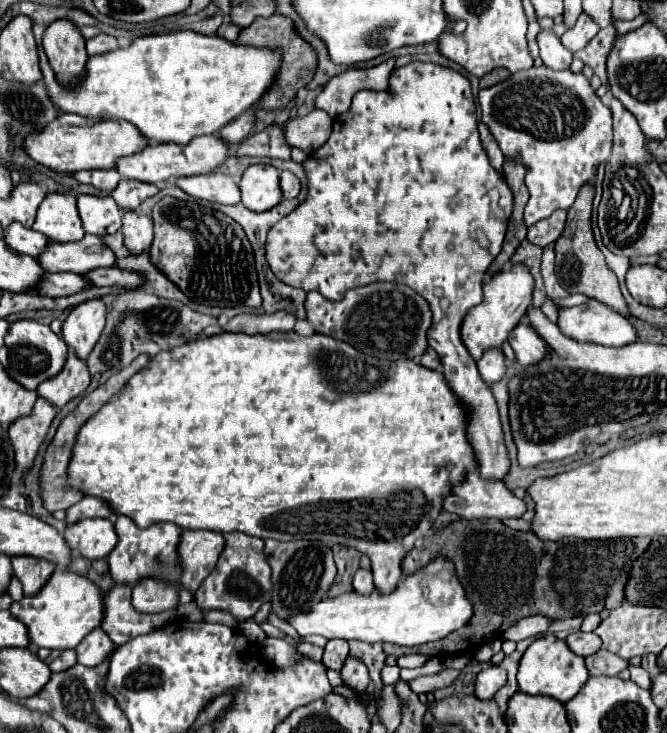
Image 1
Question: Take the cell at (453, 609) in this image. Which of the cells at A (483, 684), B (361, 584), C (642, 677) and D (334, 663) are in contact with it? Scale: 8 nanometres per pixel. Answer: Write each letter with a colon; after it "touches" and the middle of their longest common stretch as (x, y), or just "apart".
A: apart
B: touches (364, 594)
C: apart
D: touches (338, 638)

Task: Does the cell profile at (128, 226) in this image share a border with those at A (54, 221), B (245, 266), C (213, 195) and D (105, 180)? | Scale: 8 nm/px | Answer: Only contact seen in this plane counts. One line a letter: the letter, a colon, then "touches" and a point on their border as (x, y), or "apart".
A: apart
B: touches (153, 233)
C: apart
D: apart

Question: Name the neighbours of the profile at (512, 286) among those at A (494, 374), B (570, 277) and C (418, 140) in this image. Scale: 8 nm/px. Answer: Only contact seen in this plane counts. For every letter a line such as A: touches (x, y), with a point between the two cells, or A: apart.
A: touches (486, 350)
B: apart
C: touches (462, 322)

